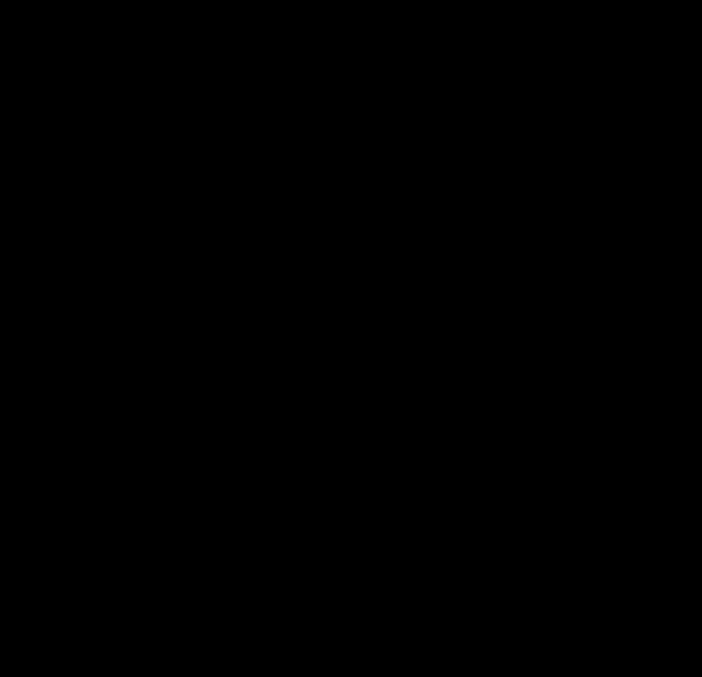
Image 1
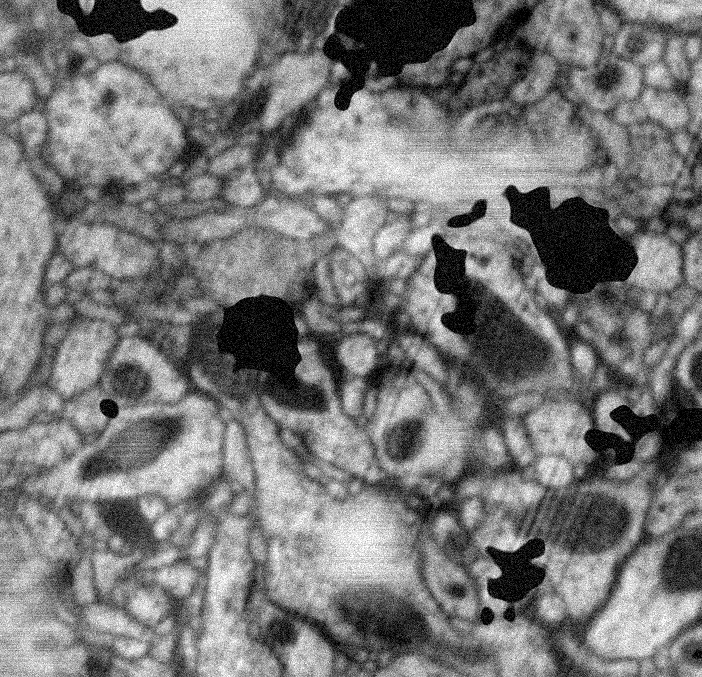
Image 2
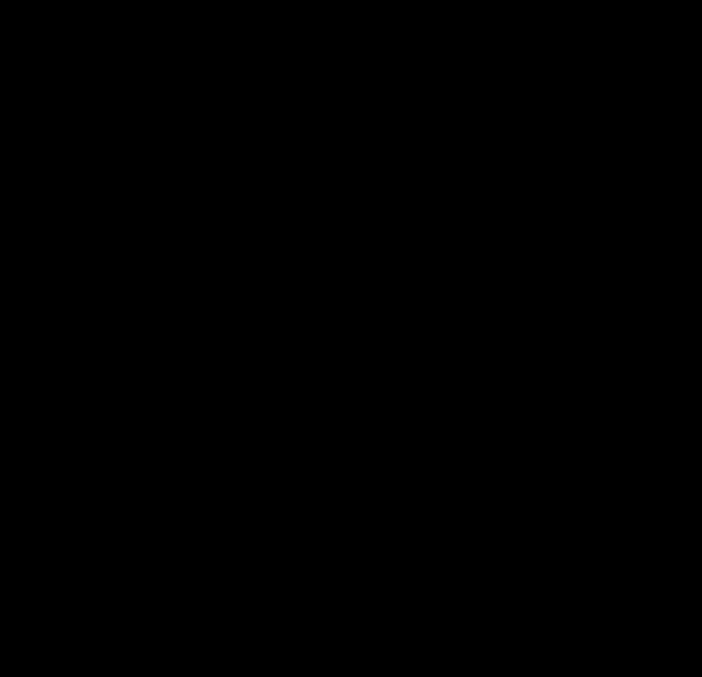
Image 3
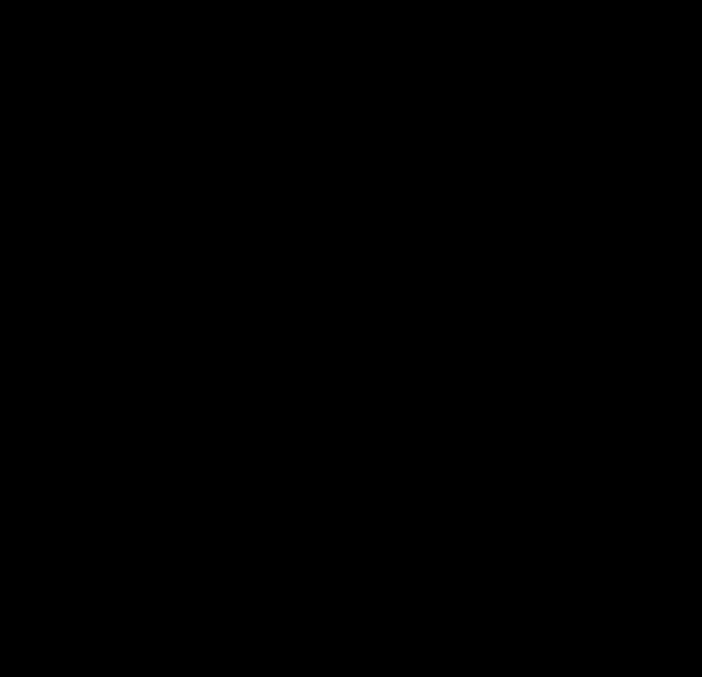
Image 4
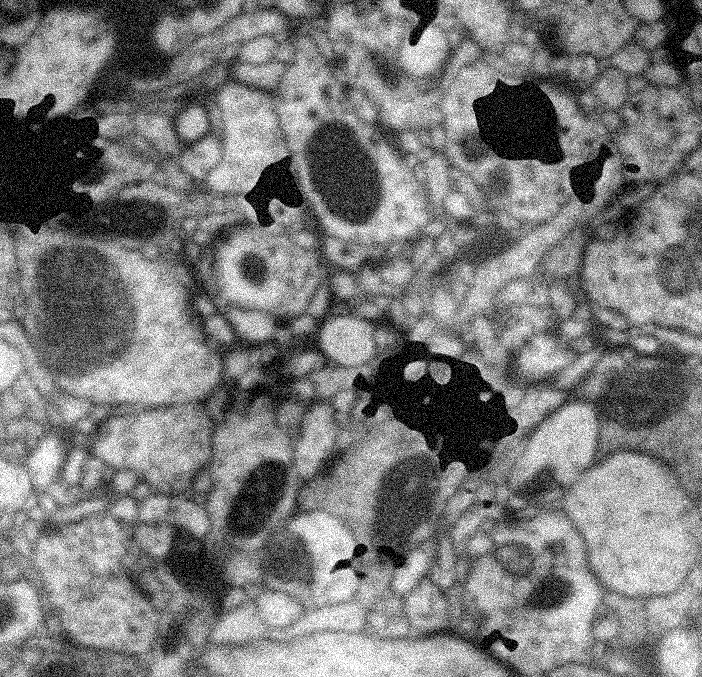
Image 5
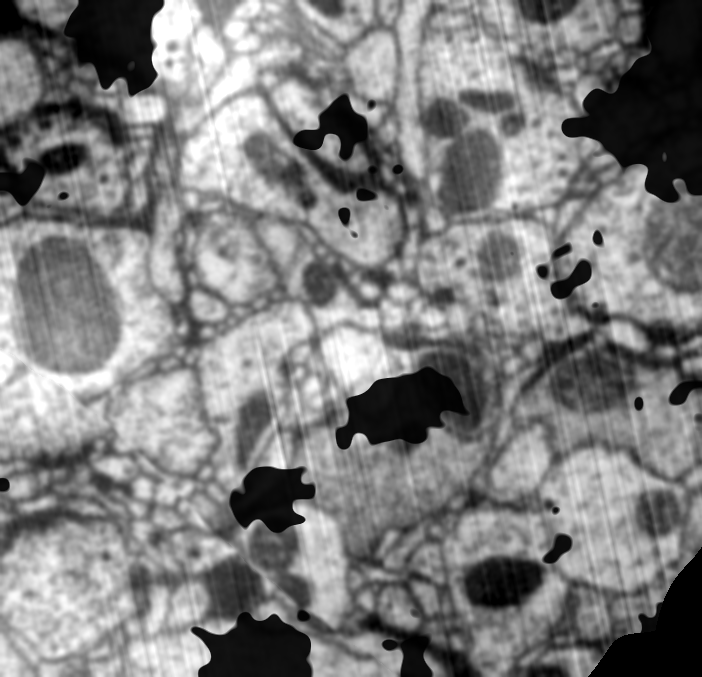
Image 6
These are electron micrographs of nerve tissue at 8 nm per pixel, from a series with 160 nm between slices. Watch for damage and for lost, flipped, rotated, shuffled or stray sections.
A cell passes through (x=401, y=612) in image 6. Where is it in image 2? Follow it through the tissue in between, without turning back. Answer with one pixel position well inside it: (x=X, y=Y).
(x=125, y=255)

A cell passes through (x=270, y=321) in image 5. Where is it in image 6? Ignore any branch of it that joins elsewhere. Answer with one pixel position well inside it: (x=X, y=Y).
(x=205, y=308)

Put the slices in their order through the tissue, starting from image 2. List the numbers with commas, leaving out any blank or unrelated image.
2, 5, 6

